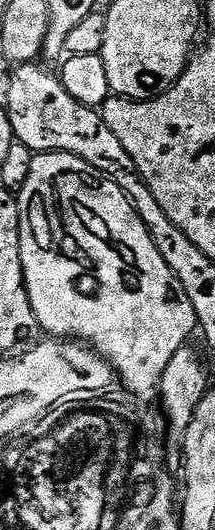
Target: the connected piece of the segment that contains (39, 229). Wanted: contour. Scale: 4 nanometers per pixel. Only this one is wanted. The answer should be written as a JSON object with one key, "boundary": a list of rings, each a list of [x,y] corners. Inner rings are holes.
{"boundary":[[[35,153],[32,160],[32,168],[28,172],[28,180],[24,180],[22,189],[17,191],[18,207],[20,208],[20,256],[22,257],[22,267],[24,268],[24,280],[26,281],[26,291],[28,300],[32,304],[32,312],[36,312],[36,320],[43,331],[46,330],[51,339],[54,340],[77,340],[83,344],[89,344],[99,356],[106,359],[106,363],[116,372],[119,383],[123,382],[125,389],[134,398],[155,397],[156,391],[162,385],[162,377],[168,368],[168,360],[180,352],[182,346],[191,341],[190,333],[199,329],[196,308],[192,308],[192,300],[188,300],[188,292],[176,280],[172,268],[160,256],[160,248],[152,244],[152,236],[148,236],[148,228],[140,220],[140,216],[132,208],[128,196],[112,184],[110,178],[105,178],[99,170],[92,168],[84,160],[80,160],[71,154],[40,154]]]}

